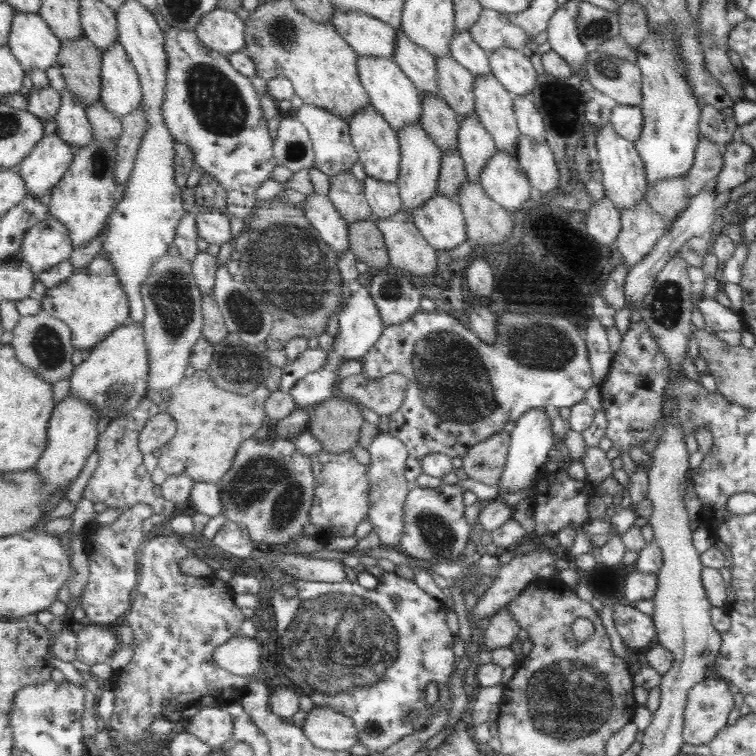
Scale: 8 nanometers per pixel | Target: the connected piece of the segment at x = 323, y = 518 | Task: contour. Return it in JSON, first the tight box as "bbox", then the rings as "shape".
{"bbox":[307,450,371,543],"shape":[[[323,450],[312,460],[316,489],[307,534],[323,543],[336,536],[355,536],[357,526],[371,508],[368,466],[361,464],[351,451],[333,454]]]}

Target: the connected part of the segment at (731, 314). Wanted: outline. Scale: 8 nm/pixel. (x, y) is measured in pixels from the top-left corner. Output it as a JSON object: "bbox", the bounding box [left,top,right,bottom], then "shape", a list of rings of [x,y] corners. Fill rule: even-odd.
{"bbox":[695,298,743,330],"shape":[[[697,298],[695,307],[701,314],[705,326],[711,330],[743,330],[738,313],[715,302],[714,299]]]}

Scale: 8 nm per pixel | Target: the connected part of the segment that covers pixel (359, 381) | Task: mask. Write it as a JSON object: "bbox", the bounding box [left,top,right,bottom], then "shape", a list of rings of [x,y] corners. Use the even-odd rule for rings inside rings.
{"bbox":[337,373,409,415],"shape":[[[399,373],[385,378],[371,380],[364,374],[343,377],[337,386],[337,393],[366,406],[377,415],[395,414],[407,396],[409,380]]]}

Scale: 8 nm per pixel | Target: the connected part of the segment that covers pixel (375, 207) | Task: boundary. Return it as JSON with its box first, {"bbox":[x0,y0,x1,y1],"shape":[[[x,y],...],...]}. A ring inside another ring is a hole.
{"bbox":[364,176,404,221],"shape":[[[368,176],[364,186],[367,201],[373,212],[373,221],[391,218],[404,208],[397,183],[383,182]]]}

